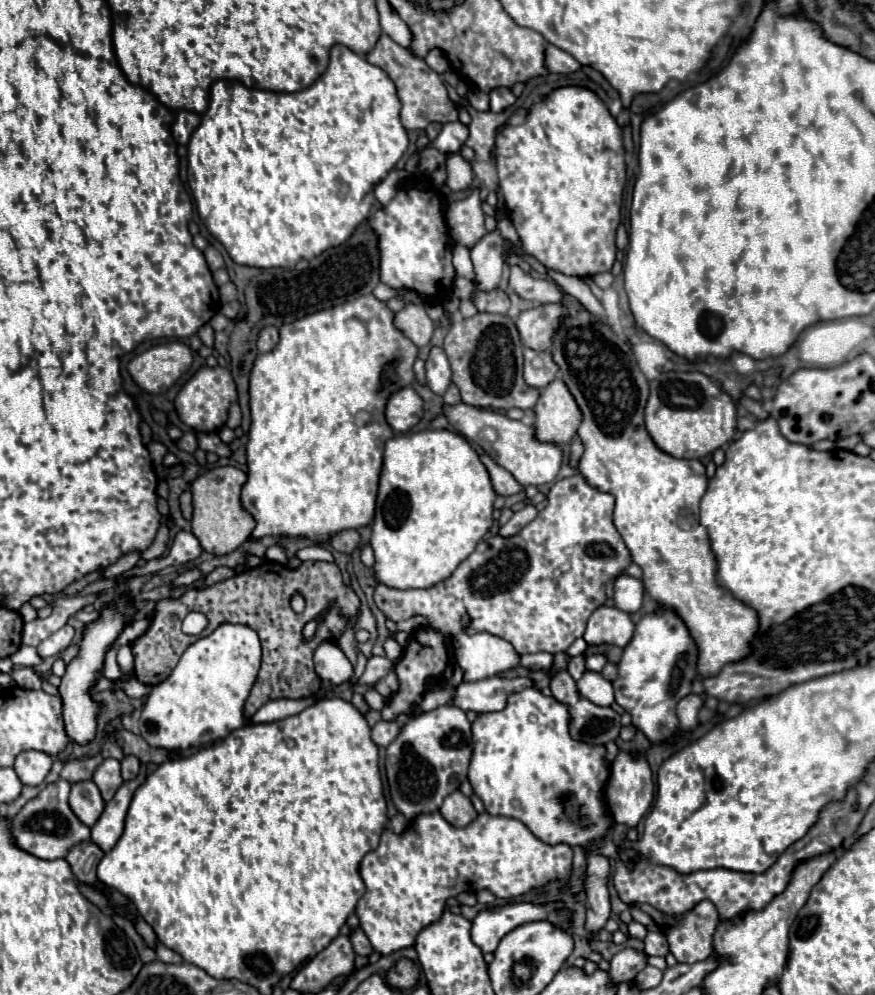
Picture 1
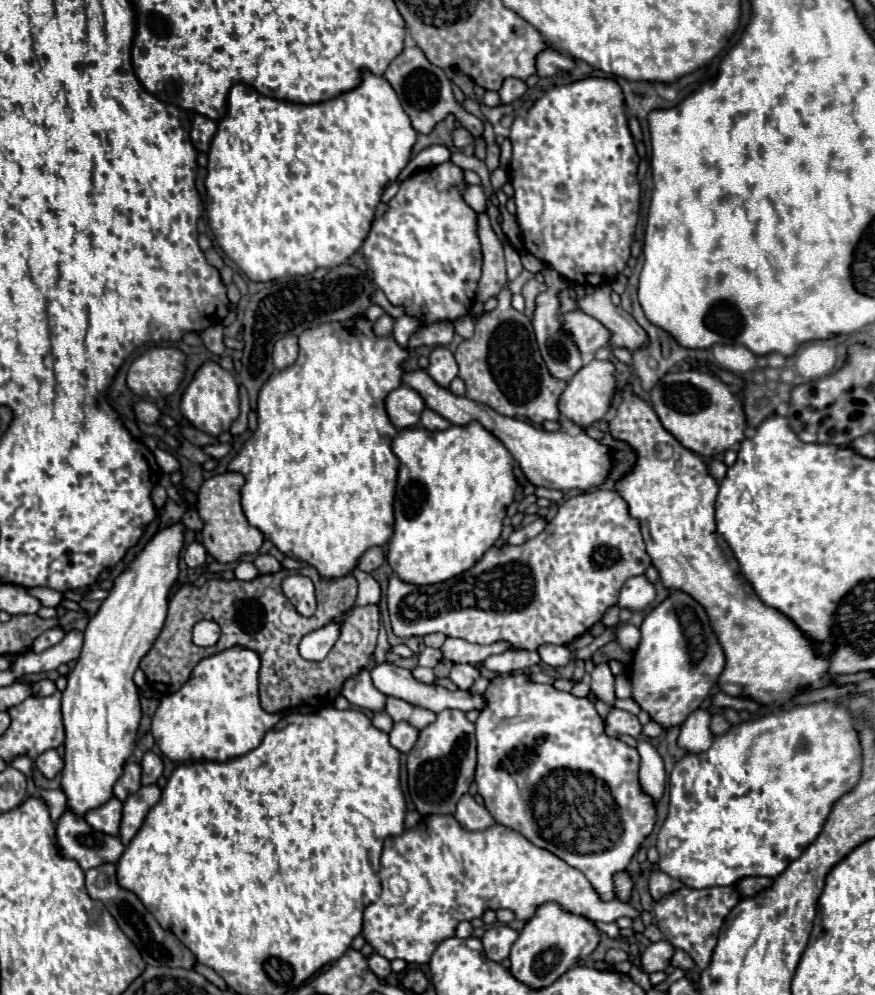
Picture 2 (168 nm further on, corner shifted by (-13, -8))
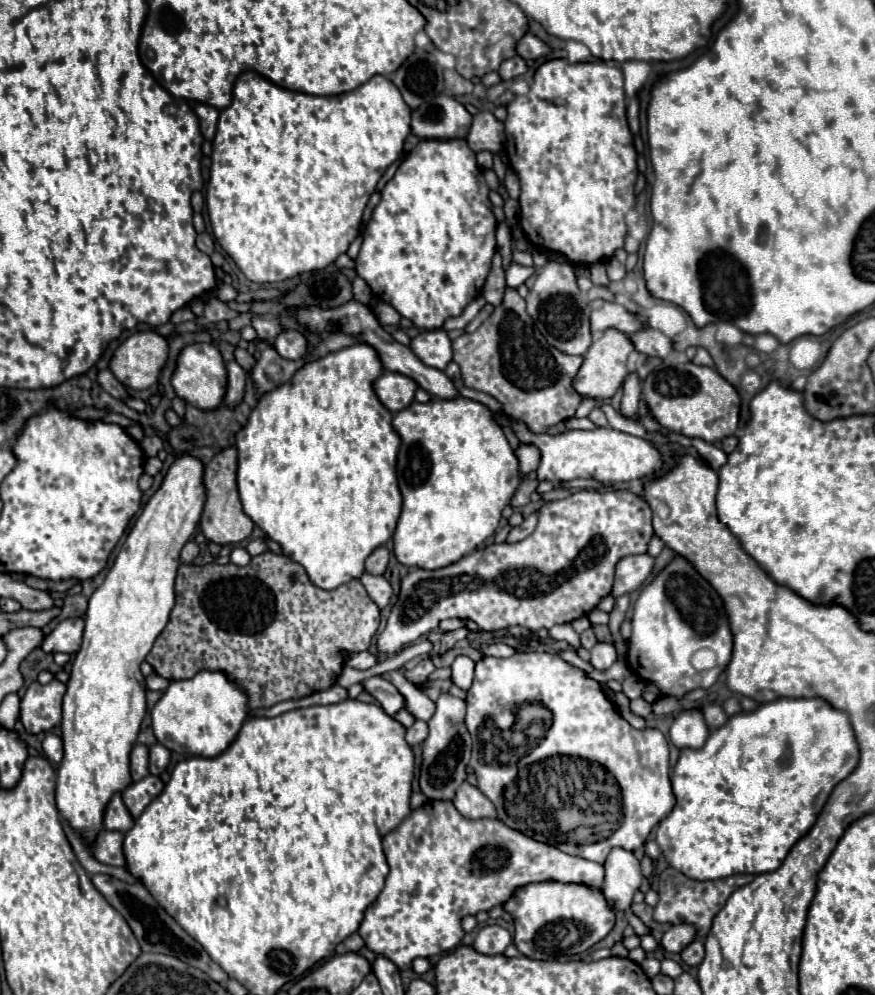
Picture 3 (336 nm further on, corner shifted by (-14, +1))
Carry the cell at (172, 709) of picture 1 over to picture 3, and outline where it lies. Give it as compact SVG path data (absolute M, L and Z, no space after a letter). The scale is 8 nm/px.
M199 671L193 679L171 681L151 711L153 733L159 743L177 753L199 757L221 755L239 733L239 727L251 717L247 693L227 677L225 671Z

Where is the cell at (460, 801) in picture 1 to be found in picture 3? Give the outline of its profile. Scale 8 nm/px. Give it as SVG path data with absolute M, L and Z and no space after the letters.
M467 781L459 787L455 799L453 799L457 811L467 817L467 819L487 819L487 817L497 817L493 803L473 785Z

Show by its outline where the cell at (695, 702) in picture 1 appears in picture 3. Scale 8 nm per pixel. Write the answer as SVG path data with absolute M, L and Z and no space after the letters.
M687 709L681 711L673 725L671 725L671 741L679 749L699 749L707 741L709 727L703 723L703 711L701 709Z

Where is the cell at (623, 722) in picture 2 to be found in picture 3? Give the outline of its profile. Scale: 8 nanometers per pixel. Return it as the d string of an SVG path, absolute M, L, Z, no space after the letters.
M633 699L631 703L629 703L629 709L637 715L637 717L649 717L651 715L651 705L645 701L645 699Z

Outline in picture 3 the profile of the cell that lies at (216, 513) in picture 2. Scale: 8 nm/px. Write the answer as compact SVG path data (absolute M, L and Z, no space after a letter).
M227 447L219 455L215 455L207 465L203 473L203 485L205 485L205 507L201 513L201 531L203 535L219 545L229 543L241 543L251 537L255 523L243 513L239 493L237 493L237 449Z

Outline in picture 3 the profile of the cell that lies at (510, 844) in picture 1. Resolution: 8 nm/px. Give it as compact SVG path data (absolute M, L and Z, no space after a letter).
M427 801L423 807L411 811L411 815L405 817L397 829L383 837L383 851L389 863L389 875L383 891L367 907L359 935L371 951L385 955L399 969L407 969L415 957L433 957L455 949L463 939L461 919L465 915L475 915L479 911L489 911L495 905L505 905L519 887L559 881L579 883L603 891L603 865L567 855L557 847L539 843L519 831L511 831L511 827L499 819L465 819L451 801Z

